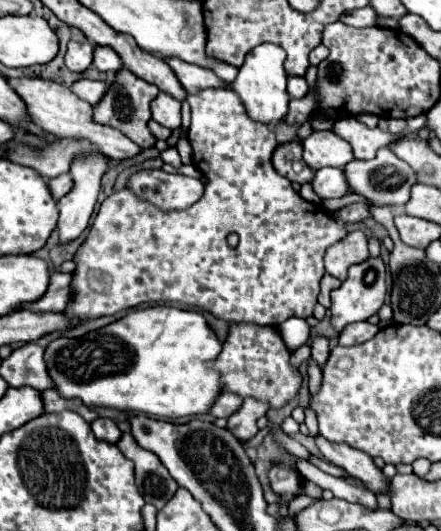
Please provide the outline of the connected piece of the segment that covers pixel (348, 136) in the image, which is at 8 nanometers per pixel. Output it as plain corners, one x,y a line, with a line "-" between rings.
355,117
337,119
333,125
333,133
337,133
341,139
345,139
353,147
355,159
373,159
377,149
389,145
395,137
381,129
369,129

